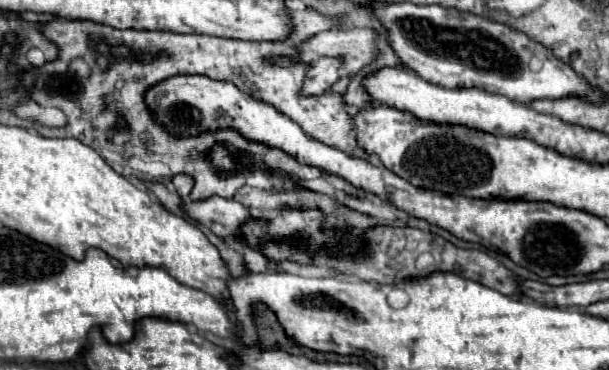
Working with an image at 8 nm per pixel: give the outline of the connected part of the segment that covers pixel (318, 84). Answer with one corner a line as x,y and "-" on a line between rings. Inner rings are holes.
321,57
307,73
303,93
307,95
319,95
325,89
329,89
341,75
343,63
337,57

